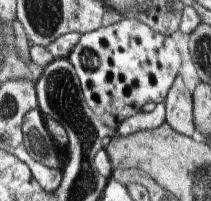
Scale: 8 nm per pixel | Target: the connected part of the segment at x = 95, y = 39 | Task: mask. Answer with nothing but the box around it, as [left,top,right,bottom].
[68,18,180,130]

